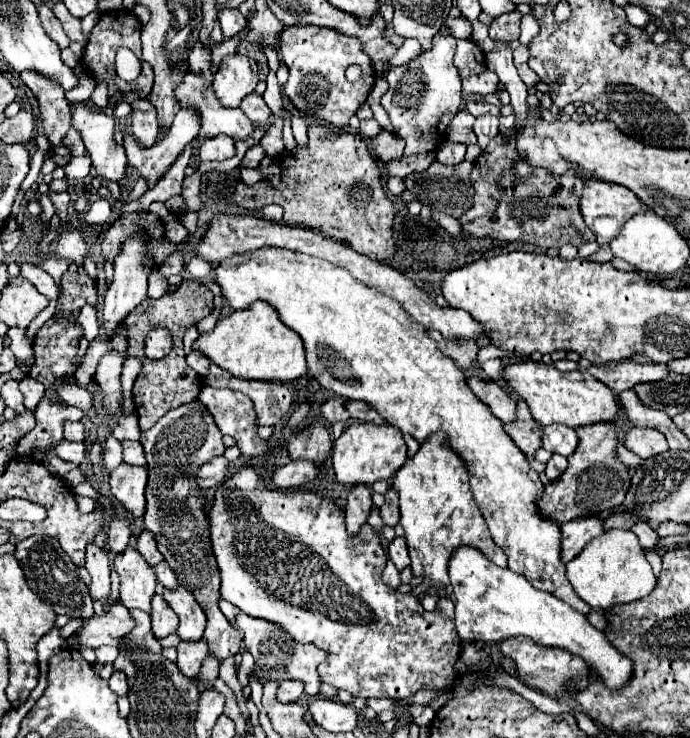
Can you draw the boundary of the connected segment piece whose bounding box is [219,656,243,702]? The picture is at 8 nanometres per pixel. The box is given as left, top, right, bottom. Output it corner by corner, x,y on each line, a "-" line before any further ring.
231,656
231,658
225,658
225,660
223,660
223,664
221,664
221,670
219,670
219,676
223,676
223,680
227,680
229,688
233,688
233,690
235,690
237,700
241,702
241,700
243,700
243,688
241,688
241,684
239,684
237,676
235,676
233,666
235,666
235,658
233,658
233,656

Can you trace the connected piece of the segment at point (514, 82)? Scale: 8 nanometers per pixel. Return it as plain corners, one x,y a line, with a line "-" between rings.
497,44
497,50
495,52
489,52
485,56
485,64
489,70
493,70
501,84
505,86
505,90
509,92
511,96
511,106
515,110
515,118
517,116
527,116
527,86
521,82
519,74
517,74
517,68
513,64
513,56
511,56
511,50
507,44

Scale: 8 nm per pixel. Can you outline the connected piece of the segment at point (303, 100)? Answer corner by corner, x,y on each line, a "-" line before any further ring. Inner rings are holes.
303,24
285,26
279,34
279,58
289,68
285,94
289,96
291,104
299,112
329,122
335,128
349,126
349,118
367,100
375,84
375,70
371,68
371,58
363,52
359,38
341,34
331,28
-
351,64
361,66
361,78
357,82
349,82
345,78
345,68

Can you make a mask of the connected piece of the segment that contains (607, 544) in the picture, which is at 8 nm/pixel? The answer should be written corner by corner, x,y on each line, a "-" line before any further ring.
607,530
601,536
595,536
583,552
567,564
567,578
581,600
585,600
591,608
601,610
645,598
655,588
651,564
631,530

